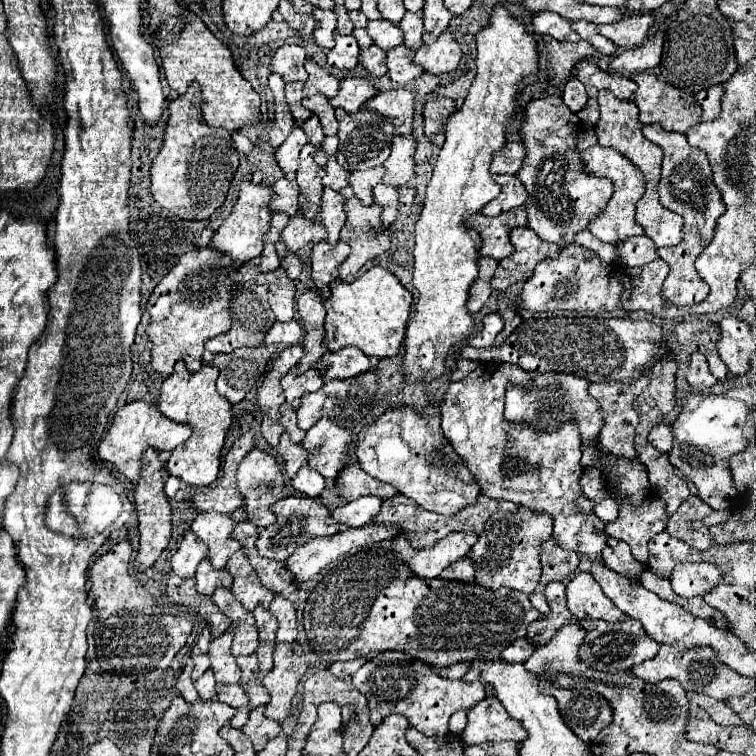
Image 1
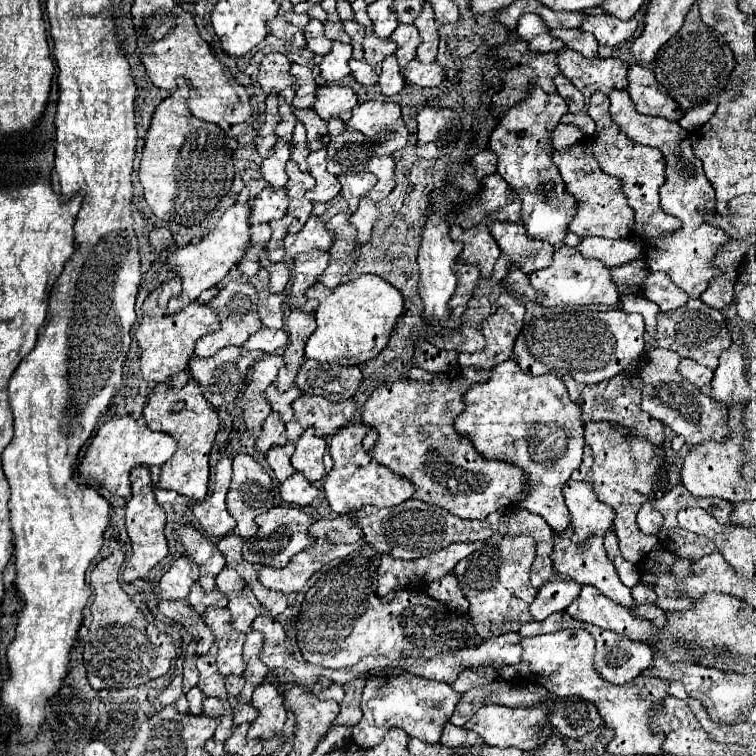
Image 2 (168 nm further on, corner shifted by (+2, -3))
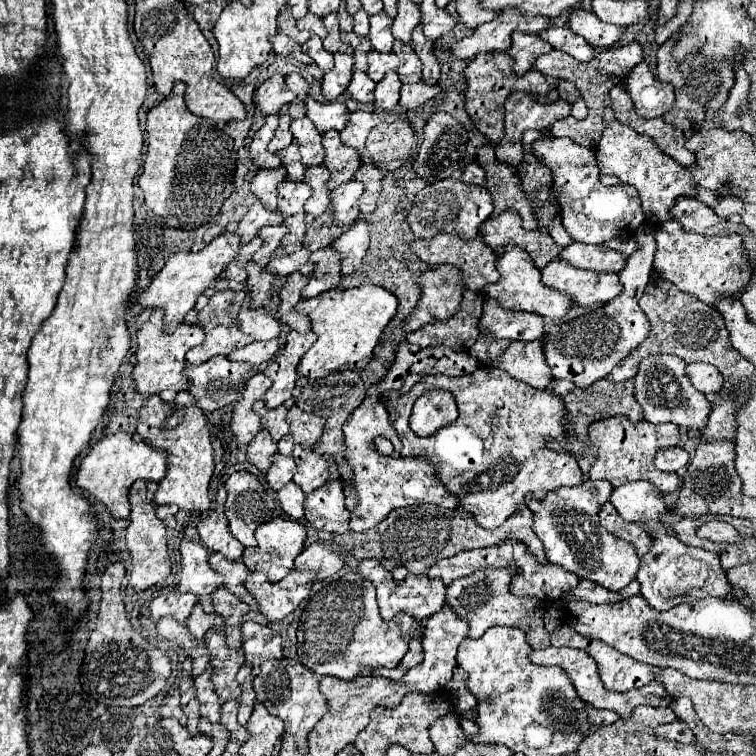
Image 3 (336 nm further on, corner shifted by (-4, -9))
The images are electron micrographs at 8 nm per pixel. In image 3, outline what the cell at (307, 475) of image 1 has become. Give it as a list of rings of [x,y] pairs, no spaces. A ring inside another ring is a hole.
[[[289,482],[287,486],[283,486],[279,492],[279,502],[281,508],[293,518],[293,520],[301,520],[303,518],[303,502],[305,502],[305,492],[295,486],[295,482]]]

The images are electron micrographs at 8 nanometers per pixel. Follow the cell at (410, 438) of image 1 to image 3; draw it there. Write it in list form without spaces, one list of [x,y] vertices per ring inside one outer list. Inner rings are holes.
[[[479,366],[475,372],[457,378],[445,374],[427,376],[405,394],[397,390],[381,394],[381,402],[397,414],[393,426],[403,442],[401,456],[429,460],[435,466],[439,482],[487,530],[501,526],[521,504],[527,504],[527,496],[543,500],[555,488],[583,482],[575,458],[557,454],[545,446],[545,438],[559,440],[563,436],[563,400],[551,390],[535,390],[517,382],[501,368]],[[435,388],[453,394],[459,406],[459,418],[435,434],[421,438],[409,428],[411,408],[419,396]]]

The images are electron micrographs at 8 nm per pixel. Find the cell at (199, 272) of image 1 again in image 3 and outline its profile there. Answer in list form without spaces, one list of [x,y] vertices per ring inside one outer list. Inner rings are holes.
[[[159,308],[153,310],[149,320],[137,332],[137,354],[135,354],[137,364],[133,370],[137,390],[145,396],[159,394],[167,402],[173,400],[181,390],[189,390],[191,380],[183,376],[183,370],[187,366],[185,354],[203,342],[205,342],[205,330],[199,324],[181,324],[175,328],[175,332],[167,334],[163,330],[163,310]]]

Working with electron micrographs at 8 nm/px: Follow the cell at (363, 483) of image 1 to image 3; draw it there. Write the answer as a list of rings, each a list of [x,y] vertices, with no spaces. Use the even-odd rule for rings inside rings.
[[[365,398],[359,408],[353,410],[349,420],[343,424],[345,434],[345,460],[353,472],[353,488],[357,492],[357,506],[351,510],[351,530],[367,530],[377,526],[391,510],[433,502],[443,508],[457,508],[455,496],[447,494],[443,484],[435,478],[435,468],[427,460],[419,458],[391,458],[383,456],[375,448],[375,438],[395,434],[393,424],[389,424],[389,414],[379,402],[379,398]]]

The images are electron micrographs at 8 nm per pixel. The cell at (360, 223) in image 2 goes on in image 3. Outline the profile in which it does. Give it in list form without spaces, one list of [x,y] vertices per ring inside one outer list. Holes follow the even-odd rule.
[[[357,220],[331,246],[341,252],[341,274],[353,274],[359,268],[369,246],[369,224],[365,220]]]

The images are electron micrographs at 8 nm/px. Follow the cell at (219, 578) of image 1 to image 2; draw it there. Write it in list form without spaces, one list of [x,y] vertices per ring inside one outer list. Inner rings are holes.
[[[195,584],[187,596],[187,602],[195,608],[197,614],[205,614],[205,610],[209,606],[219,606],[219,608],[227,608],[227,600],[225,596],[221,596],[219,590],[213,590],[213,592],[205,592],[199,584]]]

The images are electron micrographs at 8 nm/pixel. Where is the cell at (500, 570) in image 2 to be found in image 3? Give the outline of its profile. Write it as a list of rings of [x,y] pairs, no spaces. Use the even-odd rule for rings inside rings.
[[[513,566],[507,568],[477,568],[471,576],[455,580],[447,588],[447,604],[469,622],[469,638],[481,638],[493,626],[515,626],[525,632],[527,642],[531,648],[547,648],[549,644],[549,630],[543,624],[545,606],[539,598],[533,596],[515,596],[509,590],[511,578],[517,574]]]

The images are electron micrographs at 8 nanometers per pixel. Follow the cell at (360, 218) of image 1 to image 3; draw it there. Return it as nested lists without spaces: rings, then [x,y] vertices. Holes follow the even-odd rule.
[[[325,246],[311,254],[311,262],[315,262],[315,270],[311,282],[303,290],[303,298],[313,298],[321,292],[333,290],[341,282],[341,254],[331,246]]]

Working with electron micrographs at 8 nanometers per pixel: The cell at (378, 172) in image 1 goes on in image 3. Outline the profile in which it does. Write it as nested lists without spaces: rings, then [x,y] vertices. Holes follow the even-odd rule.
[[[351,180],[351,182],[345,182],[343,186],[335,188],[333,194],[333,202],[331,202],[331,208],[333,208],[333,218],[335,218],[335,224],[339,226],[349,226],[357,220],[357,214],[359,214],[359,206],[357,206],[357,200],[359,196],[363,194],[363,186],[361,182],[357,180]]]

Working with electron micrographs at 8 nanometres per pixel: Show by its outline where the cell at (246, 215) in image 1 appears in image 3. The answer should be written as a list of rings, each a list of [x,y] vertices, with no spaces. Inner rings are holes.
[[[223,232],[221,236],[211,240],[201,252],[177,252],[177,254],[173,254],[165,262],[163,270],[153,278],[151,286],[145,292],[141,292],[139,304],[143,308],[163,308],[165,310],[165,330],[175,330],[175,326],[179,326],[183,322],[187,312],[195,308],[197,298],[207,288],[211,288],[211,284],[219,280],[219,276],[227,268],[227,264],[237,258],[239,248],[241,248],[239,236],[235,232]]]

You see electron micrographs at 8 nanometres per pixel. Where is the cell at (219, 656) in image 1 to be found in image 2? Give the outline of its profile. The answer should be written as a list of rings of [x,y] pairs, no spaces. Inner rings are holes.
[[[213,644],[211,650],[203,656],[195,658],[195,666],[199,670],[199,688],[205,696],[213,696],[213,698],[227,698],[227,690],[225,690],[225,678],[221,678],[217,674],[217,666],[215,666],[215,656],[217,656],[217,646]]]

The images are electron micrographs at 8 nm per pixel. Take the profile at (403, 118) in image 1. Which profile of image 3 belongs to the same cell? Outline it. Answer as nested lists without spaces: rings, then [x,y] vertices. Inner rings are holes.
[[[353,112],[349,122],[347,122],[347,128],[341,132],[341,142],[355,148],[361,156],[365,154],[365,140],[367,140],[367,134],[381,122],[389,120],[389,112]]]

